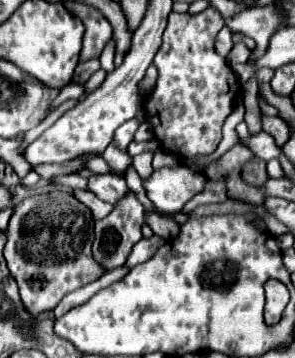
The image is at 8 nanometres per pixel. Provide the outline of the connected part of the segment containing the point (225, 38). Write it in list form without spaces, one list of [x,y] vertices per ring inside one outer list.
[[[223,28],[219,34],[217,34],[217,42],[215,42],[215,52],[221,54],[221,56],[227,56],[229,50],[233,48],[233,40],[231,40],[231,32],[229,28]]]

